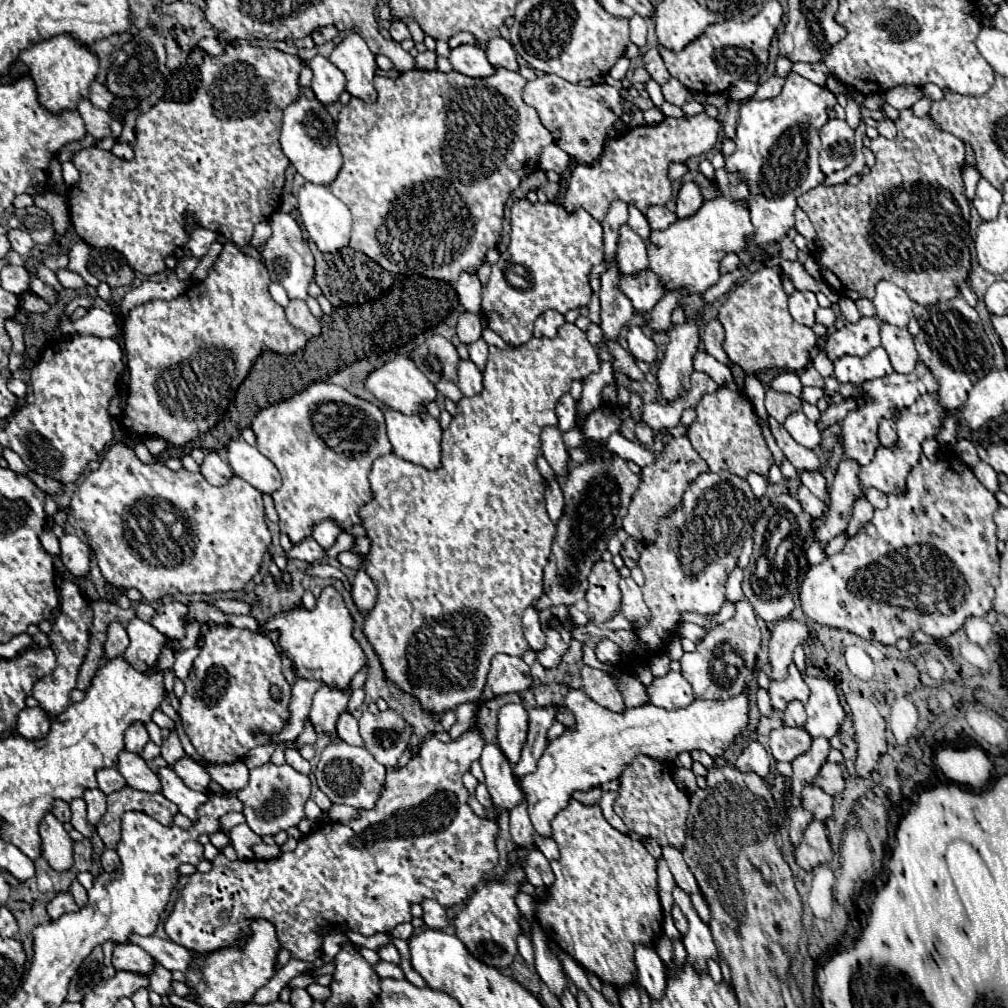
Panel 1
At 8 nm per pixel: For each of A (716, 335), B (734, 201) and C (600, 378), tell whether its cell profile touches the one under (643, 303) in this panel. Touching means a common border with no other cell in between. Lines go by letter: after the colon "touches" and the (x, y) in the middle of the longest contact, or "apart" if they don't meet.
A: apart
B: touches (663, 287)
C: apart

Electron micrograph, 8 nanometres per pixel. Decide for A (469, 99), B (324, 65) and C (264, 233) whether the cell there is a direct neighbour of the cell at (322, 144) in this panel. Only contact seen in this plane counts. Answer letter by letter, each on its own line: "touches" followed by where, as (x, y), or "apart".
A: touches (340, 152)
B: touches (318, 100)
C: apart

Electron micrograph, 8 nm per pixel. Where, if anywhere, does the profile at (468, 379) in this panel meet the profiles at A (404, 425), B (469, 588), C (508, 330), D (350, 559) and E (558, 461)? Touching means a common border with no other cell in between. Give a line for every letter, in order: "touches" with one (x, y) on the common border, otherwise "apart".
A: apart
B: touches (479, 392)
C: apart
D: apart
E: apart

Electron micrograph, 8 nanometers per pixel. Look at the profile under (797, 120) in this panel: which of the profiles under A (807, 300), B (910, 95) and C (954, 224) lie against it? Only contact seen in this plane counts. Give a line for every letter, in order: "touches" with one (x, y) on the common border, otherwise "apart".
A: apart
B: apart
C: touches (806, 192)

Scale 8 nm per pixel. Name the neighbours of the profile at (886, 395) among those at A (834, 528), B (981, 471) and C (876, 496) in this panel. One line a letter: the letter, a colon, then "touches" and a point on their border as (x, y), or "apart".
A: touches (853, 459)
B: apart
C: apart

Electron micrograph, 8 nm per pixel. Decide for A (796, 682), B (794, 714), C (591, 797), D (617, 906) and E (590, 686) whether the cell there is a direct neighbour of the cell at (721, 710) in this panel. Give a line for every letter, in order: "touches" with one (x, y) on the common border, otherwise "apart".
A: apart
B: apart
C: touches (585, 791)
D: touches (556, 815)
E: touches (600, 704)

